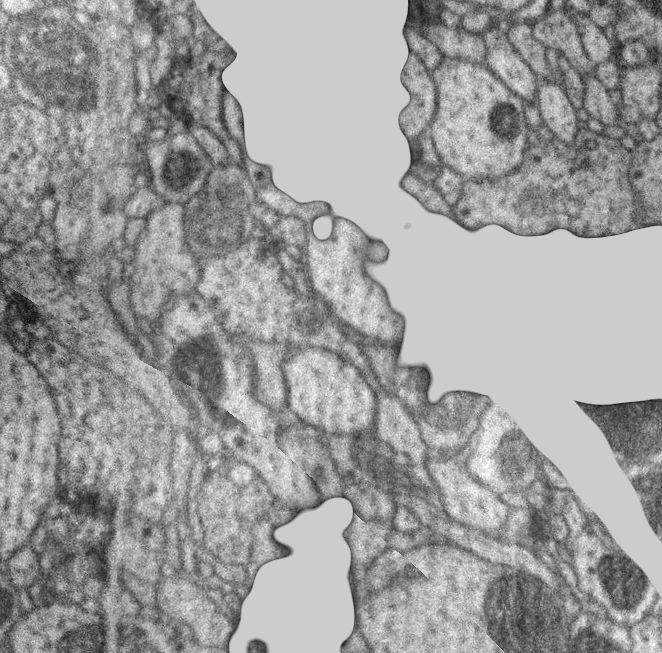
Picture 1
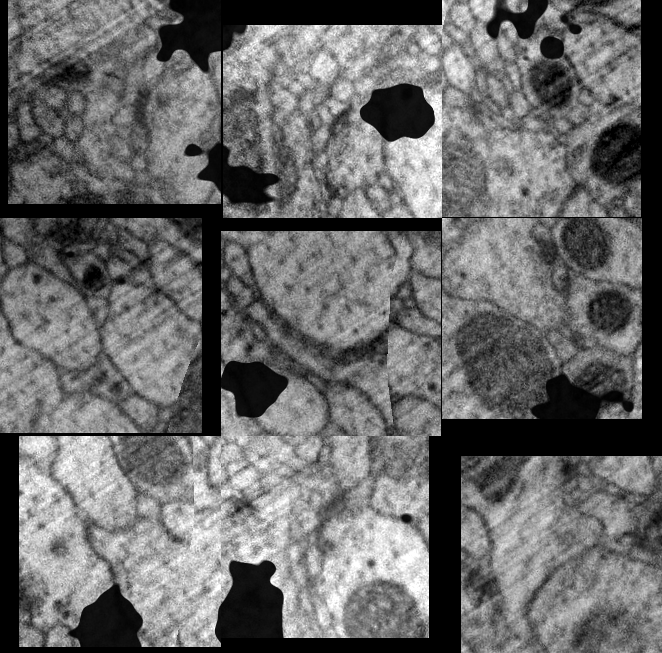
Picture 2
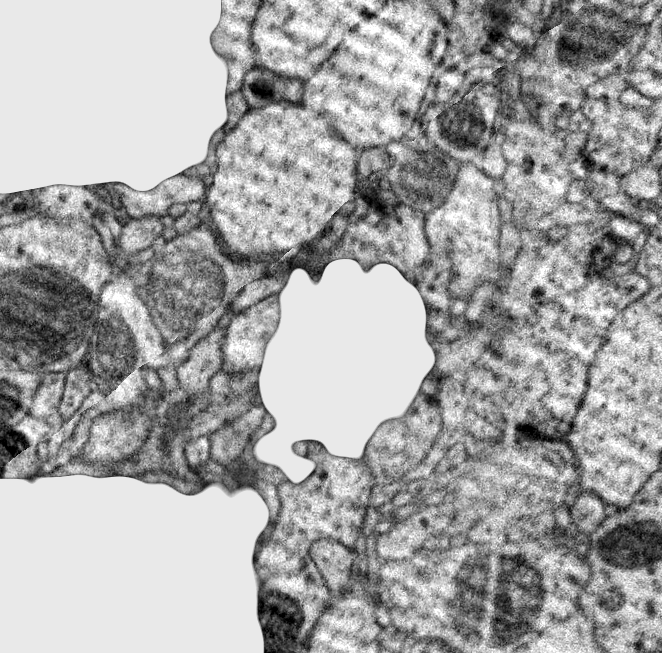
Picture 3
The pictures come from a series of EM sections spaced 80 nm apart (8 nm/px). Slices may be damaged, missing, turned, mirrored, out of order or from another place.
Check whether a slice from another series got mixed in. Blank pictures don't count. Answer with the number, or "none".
none

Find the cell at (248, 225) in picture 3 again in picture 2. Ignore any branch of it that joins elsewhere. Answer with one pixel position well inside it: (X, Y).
(328, 269)

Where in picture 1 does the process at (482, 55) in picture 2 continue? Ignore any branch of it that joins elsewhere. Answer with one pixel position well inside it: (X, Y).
(598, 104)

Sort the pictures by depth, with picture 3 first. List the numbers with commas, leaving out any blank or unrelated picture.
3, 1, 2

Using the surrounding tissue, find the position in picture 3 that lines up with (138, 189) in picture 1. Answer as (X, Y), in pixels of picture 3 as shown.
(499, 143)

